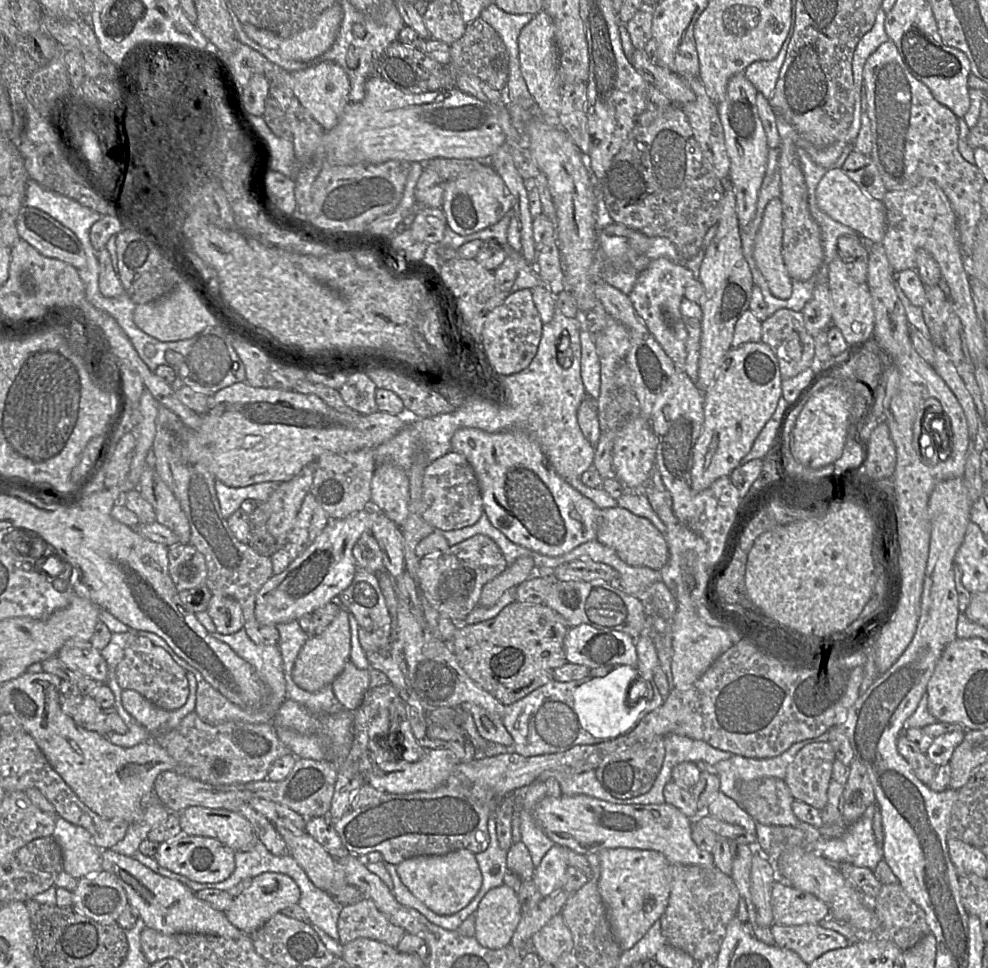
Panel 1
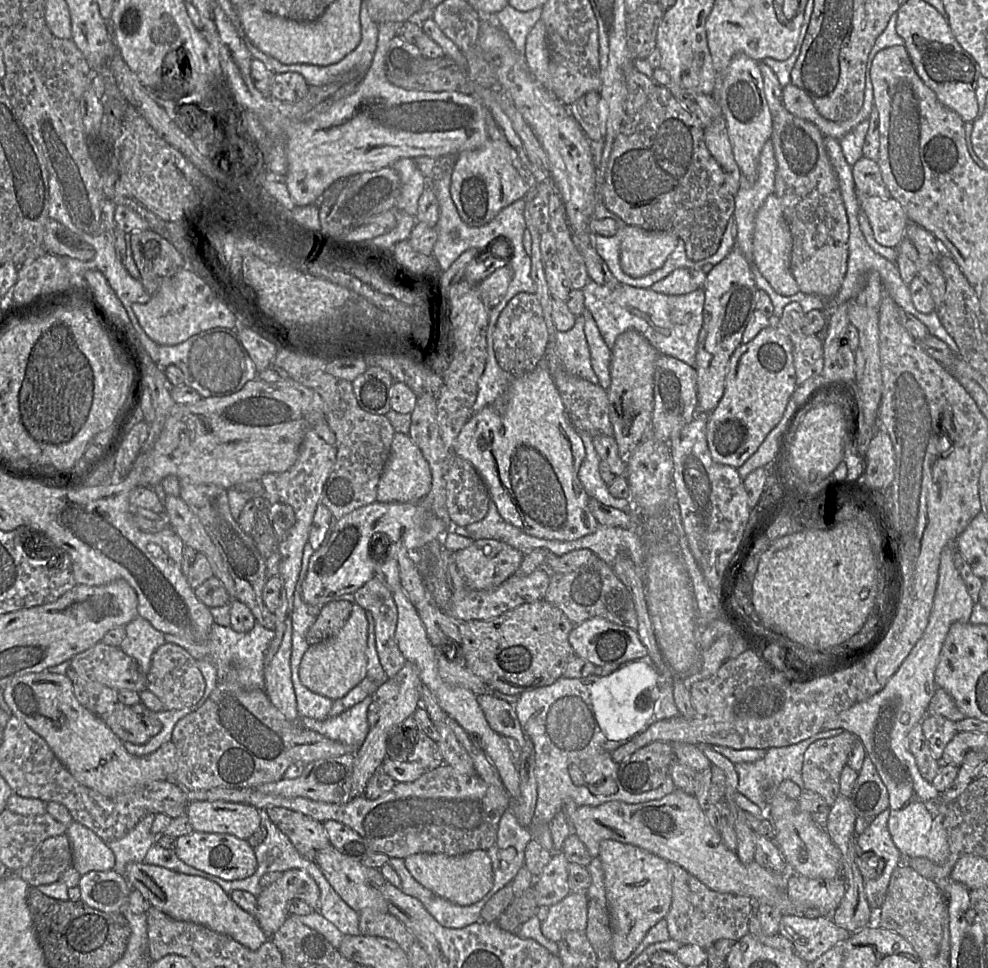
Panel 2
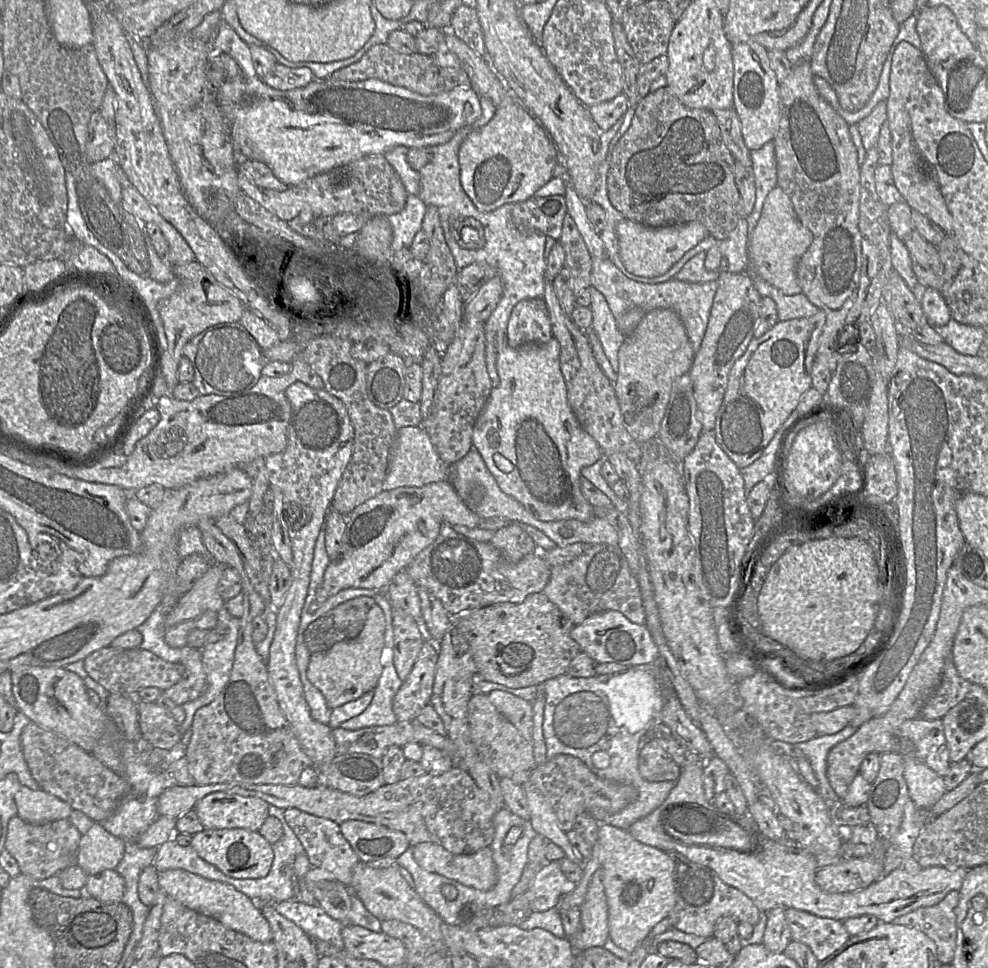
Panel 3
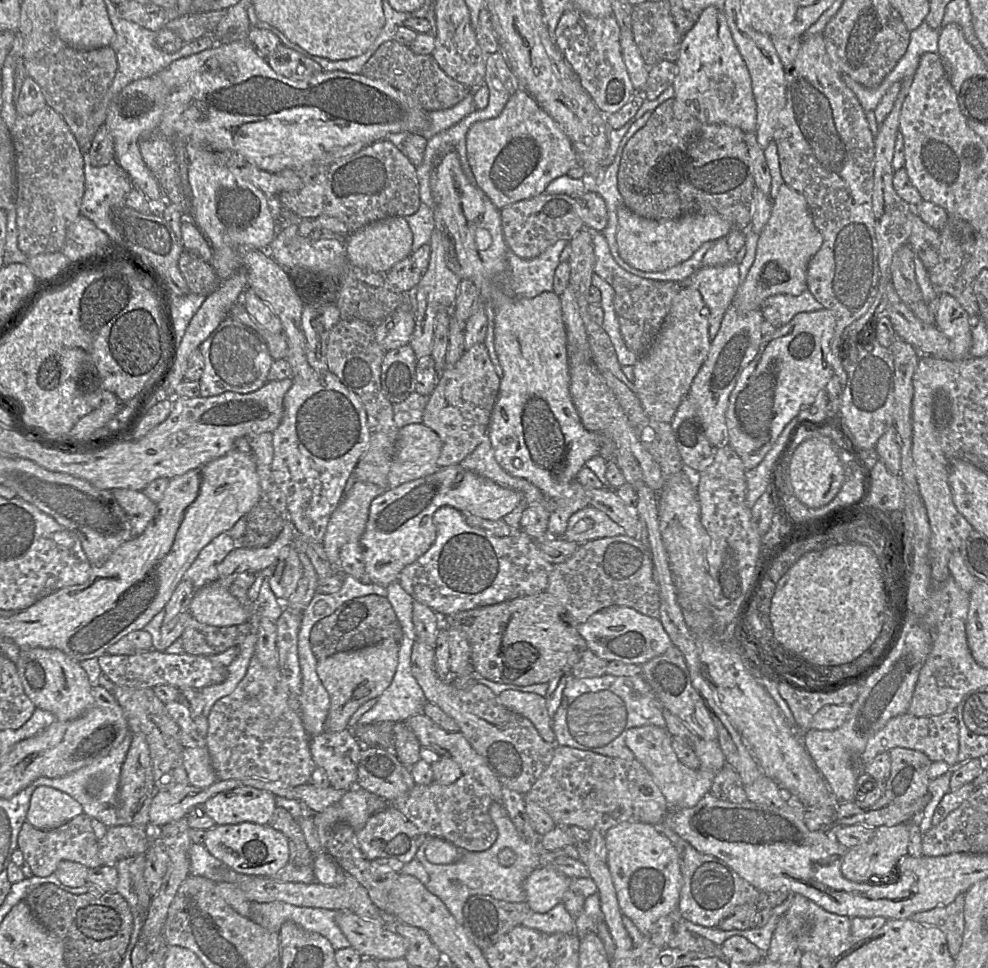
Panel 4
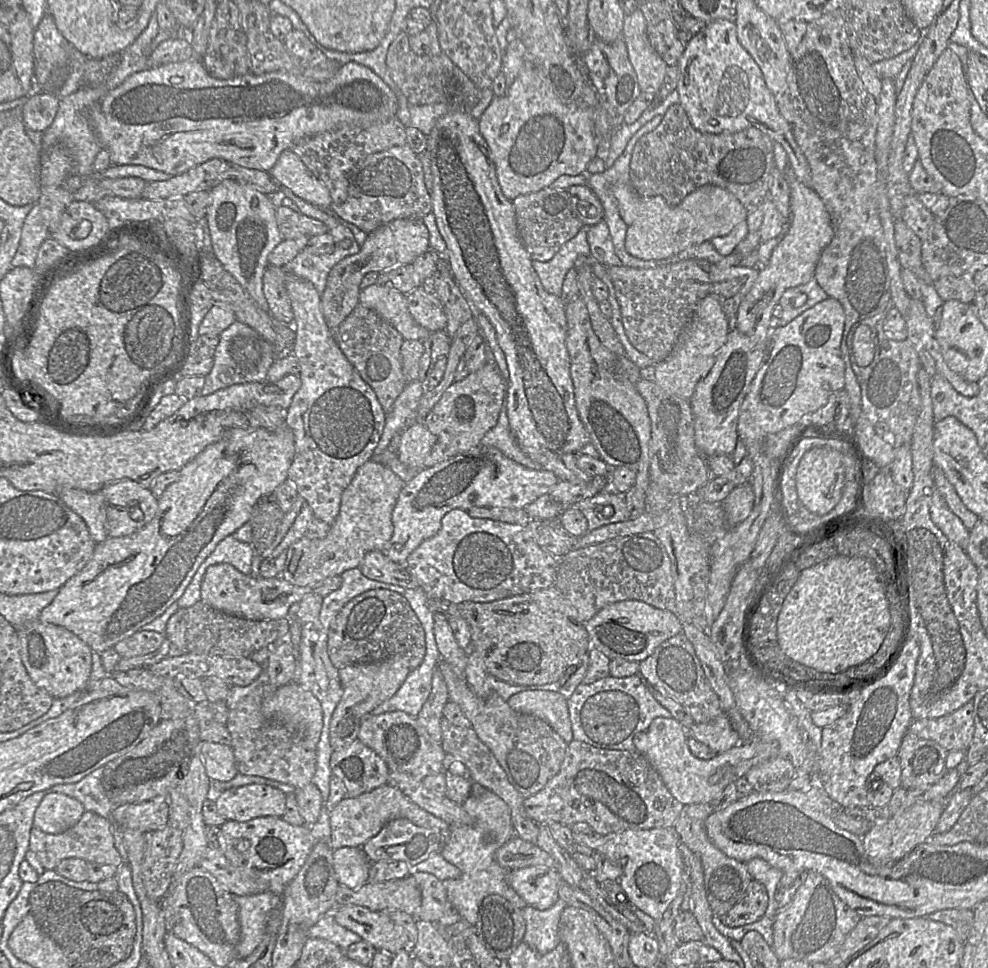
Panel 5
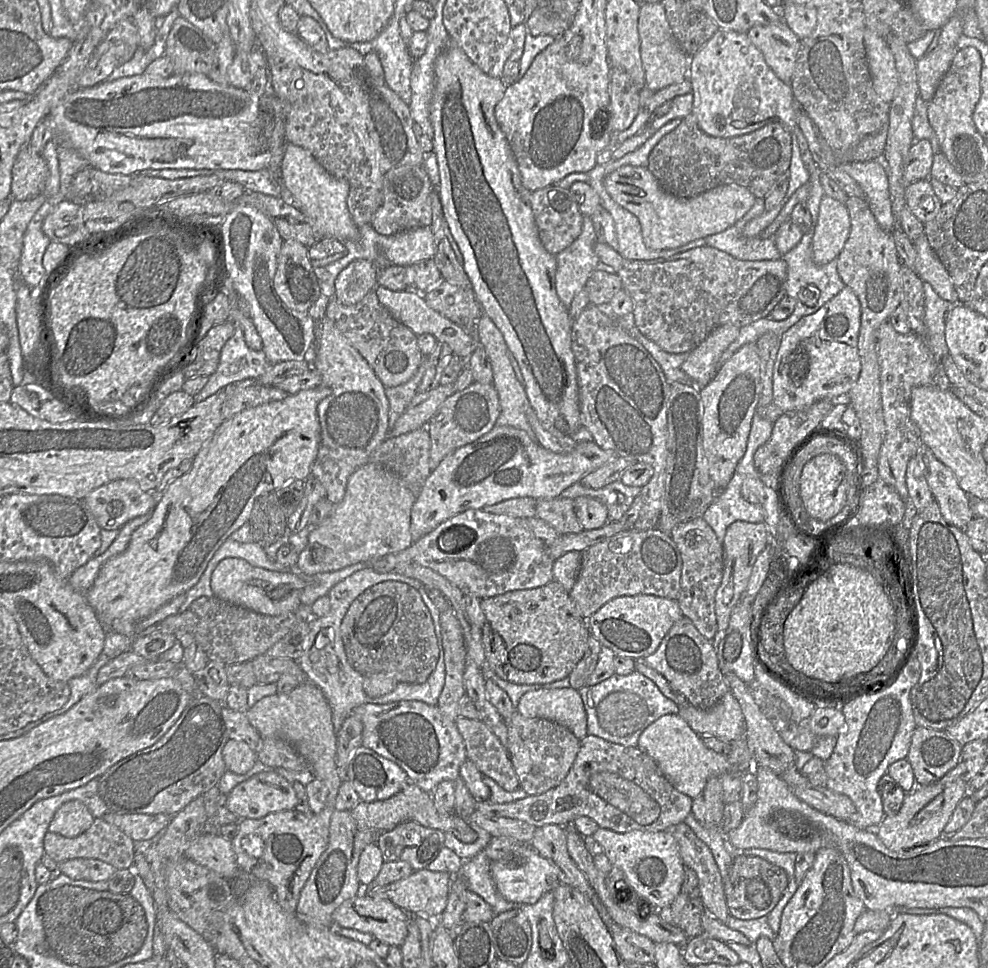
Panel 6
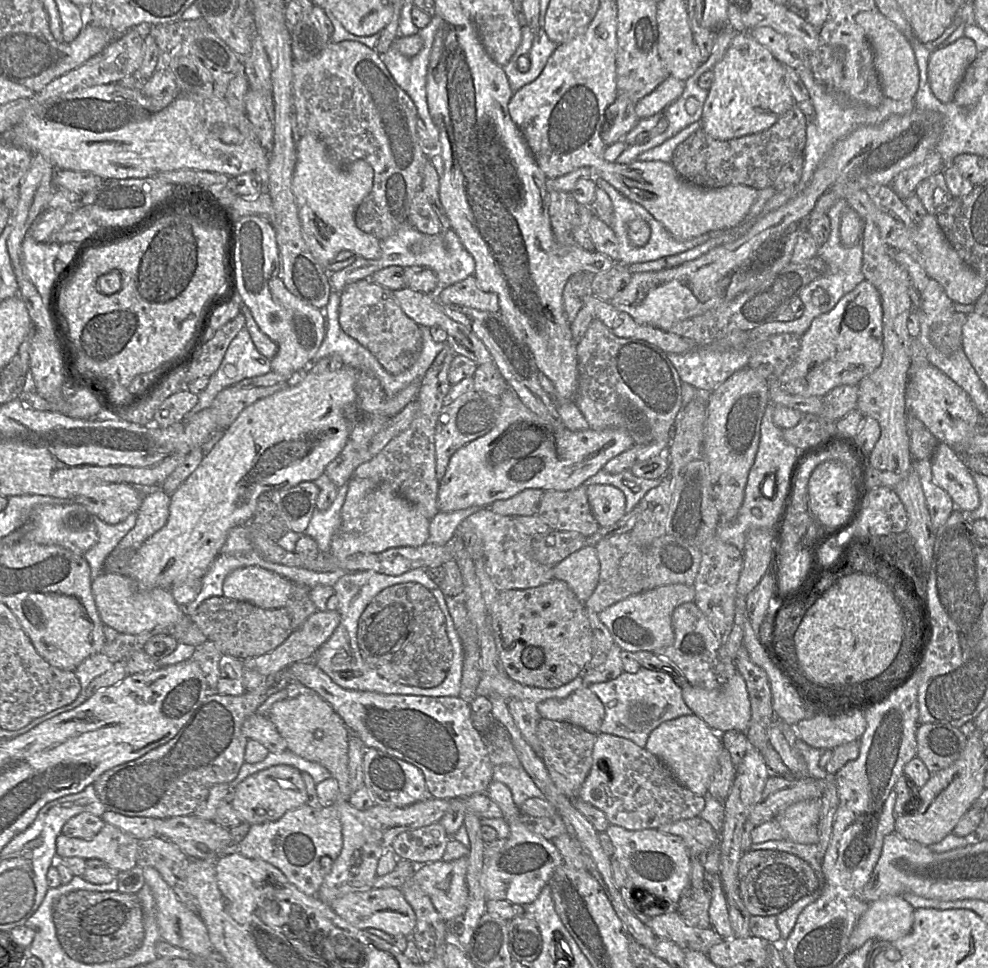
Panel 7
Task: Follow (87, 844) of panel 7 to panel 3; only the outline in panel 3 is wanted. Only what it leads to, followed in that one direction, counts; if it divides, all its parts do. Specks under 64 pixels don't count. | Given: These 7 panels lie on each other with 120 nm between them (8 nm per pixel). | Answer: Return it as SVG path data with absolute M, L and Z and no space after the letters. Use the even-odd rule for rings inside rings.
M14 816L8 822L5 850L15 858L22 874L34 880L43 880L57 875L68 865L77 864L81 836L79 830L68 819L32 824Z

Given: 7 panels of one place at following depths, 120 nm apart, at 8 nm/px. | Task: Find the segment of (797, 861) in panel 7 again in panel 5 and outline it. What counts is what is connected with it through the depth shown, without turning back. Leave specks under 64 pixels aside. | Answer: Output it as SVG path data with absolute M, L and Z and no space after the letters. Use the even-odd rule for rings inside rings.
M752 879L744 896L720 918L728 927L752 924L765 915L768 901L769 897L765 886Z

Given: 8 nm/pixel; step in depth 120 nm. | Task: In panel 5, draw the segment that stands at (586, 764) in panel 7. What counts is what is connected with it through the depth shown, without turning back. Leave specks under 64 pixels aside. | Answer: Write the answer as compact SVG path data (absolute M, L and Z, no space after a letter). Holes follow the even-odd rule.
M440 661L437 668L447 685L449 701L460 706L480 740L488 746L504 769L509 782L524 799L538 793L560 771L568 743L546 721L513 710L495 691L487 698L479 697L469 687L465 678L457 675L448 663Z

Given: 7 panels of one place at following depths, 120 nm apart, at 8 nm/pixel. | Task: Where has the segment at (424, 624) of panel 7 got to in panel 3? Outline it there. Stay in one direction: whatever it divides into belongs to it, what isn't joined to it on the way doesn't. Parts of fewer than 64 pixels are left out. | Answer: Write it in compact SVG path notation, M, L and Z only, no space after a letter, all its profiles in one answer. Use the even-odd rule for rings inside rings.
M374 597L355 598L310 623L304 632L304 643L311 654L327 651L339 642L356 638L375 604Z

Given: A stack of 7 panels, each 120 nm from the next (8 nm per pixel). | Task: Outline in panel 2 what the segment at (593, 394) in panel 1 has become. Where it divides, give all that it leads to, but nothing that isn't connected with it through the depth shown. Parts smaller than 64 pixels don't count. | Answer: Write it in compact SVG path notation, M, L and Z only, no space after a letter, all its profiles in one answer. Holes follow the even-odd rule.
M584 310L584 332L591 354L591 364L597 376L597 383L604 389L611 384L611 357L612 349L604 341L592 314Z

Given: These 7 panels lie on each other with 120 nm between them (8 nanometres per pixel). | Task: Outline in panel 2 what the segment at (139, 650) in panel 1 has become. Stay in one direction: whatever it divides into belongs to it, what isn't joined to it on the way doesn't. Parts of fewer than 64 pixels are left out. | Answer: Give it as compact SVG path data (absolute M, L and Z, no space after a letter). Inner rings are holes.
M165 643L153 654L146 673L146 689L156 695L164 710L182 709L196 704L205 691L205 680L198 668L198 661L183 647Z

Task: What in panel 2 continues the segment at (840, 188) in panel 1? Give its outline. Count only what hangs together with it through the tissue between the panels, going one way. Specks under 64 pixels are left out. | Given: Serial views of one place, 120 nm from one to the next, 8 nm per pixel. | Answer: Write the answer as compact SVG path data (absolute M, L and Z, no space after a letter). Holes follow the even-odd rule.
M856 191L860 212L864 213L875 240L882 246L897 248L906 237L910 223L900 203L892 198L882 199Z

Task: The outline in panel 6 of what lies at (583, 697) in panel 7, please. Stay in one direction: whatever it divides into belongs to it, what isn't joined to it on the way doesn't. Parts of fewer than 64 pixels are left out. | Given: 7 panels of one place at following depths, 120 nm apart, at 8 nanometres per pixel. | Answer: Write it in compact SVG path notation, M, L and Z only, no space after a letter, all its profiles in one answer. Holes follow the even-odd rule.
M574 688L540 689L525 693L516 707L525 717L544 718L567 727L582 740L587 733L587 714Z

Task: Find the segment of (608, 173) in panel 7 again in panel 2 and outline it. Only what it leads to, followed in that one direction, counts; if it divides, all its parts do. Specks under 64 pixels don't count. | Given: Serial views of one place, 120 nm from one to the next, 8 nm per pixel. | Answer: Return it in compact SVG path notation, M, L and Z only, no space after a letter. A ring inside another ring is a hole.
M625 225L620 244L623 270L637 278L661 268L679 243L679 238L668 232L645 230Z

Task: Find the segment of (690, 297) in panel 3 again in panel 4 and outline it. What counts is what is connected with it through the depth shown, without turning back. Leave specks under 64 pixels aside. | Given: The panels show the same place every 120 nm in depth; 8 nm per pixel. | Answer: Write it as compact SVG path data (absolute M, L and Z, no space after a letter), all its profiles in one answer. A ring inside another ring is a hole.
M603 232L592 234L595 254L594 273L609 283L616 291L633 289L642 284L658 283L644 279L621 268L614 260ZM732 260L721 266L702 267L688 279L674 282L680 283L681 288L694 287L700 292L709 310L709 337L714 339L741 284L739 264Z

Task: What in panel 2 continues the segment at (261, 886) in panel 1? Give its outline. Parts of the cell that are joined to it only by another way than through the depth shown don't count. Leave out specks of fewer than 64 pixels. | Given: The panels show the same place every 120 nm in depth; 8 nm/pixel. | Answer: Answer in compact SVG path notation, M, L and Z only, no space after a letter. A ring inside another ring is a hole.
M291 869L282 873L282 876L263 888L257 898L257 912L255 918L269 939L284 924L289 917L288 905L291 900L299 899L317 910L320 898L320 889L315 880L304 870Z

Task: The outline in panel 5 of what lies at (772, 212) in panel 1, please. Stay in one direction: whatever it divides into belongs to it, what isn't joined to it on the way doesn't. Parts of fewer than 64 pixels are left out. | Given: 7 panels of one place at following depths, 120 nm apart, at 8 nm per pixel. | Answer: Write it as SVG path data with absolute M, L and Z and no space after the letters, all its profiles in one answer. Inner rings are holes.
M789 166L785 171L785 179L790 189L790 216L786 229L778 239L768 262L759 267L759 275L742 298L735 316L735 328L757 345L763 345L765 350L772 330L769 323L773 307L787 289L803 285L814 277L821 252L834 235L830 215L818 194L796 177L792 177Z

